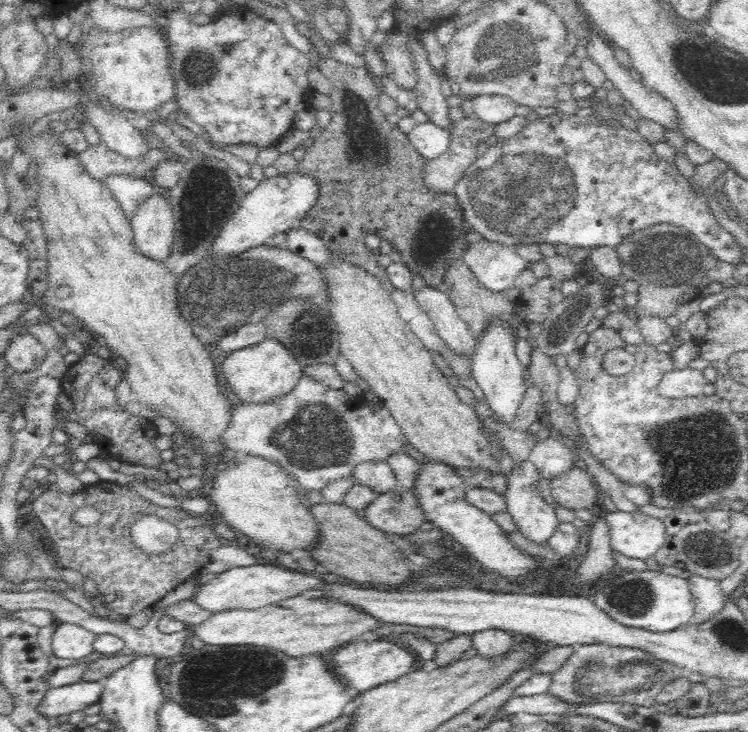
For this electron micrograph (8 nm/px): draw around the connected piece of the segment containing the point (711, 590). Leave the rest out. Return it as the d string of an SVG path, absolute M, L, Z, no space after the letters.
M691 575L686 580L692 597L694 597L694 603L696 603L694 616L690 618L688 625L698 625L709 620L715 613L722 610L723 606L731 599L725 596L716 580L699 575Z

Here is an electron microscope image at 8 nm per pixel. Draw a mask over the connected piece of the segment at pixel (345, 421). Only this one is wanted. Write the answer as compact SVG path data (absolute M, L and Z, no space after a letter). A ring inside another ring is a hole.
M302 376L300 382L288 393L274 399L273 401L267 403L238 403L233 407L231 412L231 421L228 424L228 428L224 430L222 434L222 445L228 450L228 454L234 458L242 458L245 456L258 456L269 460L270 462L275 462L278 466L281 466L286 472L289 472L297 481L300 487L306 490L306 492L311 490L321 491L325 486L328 486L331 482L339 478L348 478L353 476L354 467L361 462L370 461L386 461L391 454L404 453L402 448L408 444L407 440L402 434L402 429L396 424L394 417L391 412L380 405L378 408L371 409L368 406L356 406L356 404L350 405L350 399L344 389L332 390L324 386L322 383Z

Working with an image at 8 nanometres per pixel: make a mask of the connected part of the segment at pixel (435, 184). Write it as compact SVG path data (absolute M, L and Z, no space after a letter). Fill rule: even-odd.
M473 112L470 116L462 117L460 121L454 121L449 131L448 150L439 158L428 161L423 175L424 185L436 193L454 194L456 183L464 177L466 170L477 160L478 146L494 134L495 126L482 122Z

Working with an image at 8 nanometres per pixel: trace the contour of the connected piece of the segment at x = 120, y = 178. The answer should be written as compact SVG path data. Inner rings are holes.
M114 174L104 178L103 183L110 189L128 219L134 216L140 202L152 196L152 184L147 178Z

